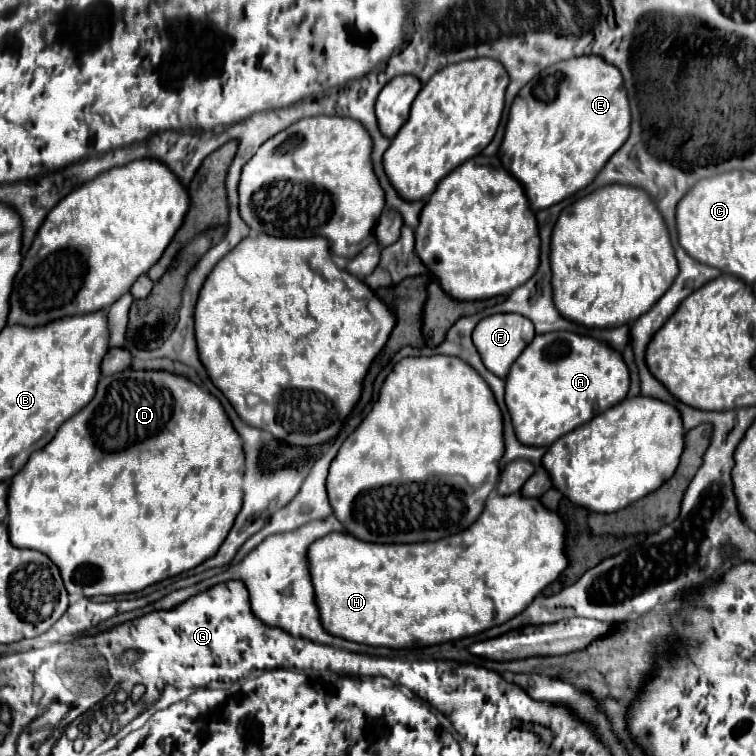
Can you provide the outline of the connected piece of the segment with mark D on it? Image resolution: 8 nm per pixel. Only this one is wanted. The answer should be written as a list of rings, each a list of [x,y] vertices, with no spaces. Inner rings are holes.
[[[126,369],[122,373],[102,377],[94,399],[60,427],[52,443],[32,453],[28,463],[12,477],[8,489],[8,531],[12,535],[14,547],[36,549],[56,563],[64,579],[66,591],[70,595],[98,597],[98,595],[136,593],[148,585],[154,585],[162,579],[174,577],[182,571],[200,565],[204,559],[212,557],[218,551],[220,543],[224,541],[224,535],[228,535],[228,531],[232,529],[232,523],[242,507],[242,487],[240,487],[242,473],[244,473],[244,453],[240,437],[234,431],[230,419],[226,417],[216,397],[202,391],[192,381],[172,373]]]

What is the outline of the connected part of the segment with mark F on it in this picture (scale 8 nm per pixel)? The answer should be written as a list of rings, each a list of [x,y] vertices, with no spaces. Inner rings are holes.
[[[502,313],[502,315],[490,315],[482,319],[472,333],[472,341],[482,357],[482,363],[492,371],[496,377],[504,379],[510,371],[510,365],[516,361],[516,357],[524,351],[524,347],[534,339],[534,327],[530,319],[524,319],[516,313]]]

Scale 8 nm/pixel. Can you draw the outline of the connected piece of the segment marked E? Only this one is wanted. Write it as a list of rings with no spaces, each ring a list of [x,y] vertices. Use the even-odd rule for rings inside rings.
[[[596,55],[560,61],[528,81],[508,113],[498,157],[524,187],[532,211],[548,209],[588,187],[630,135],[630,105],[622,75]]]

